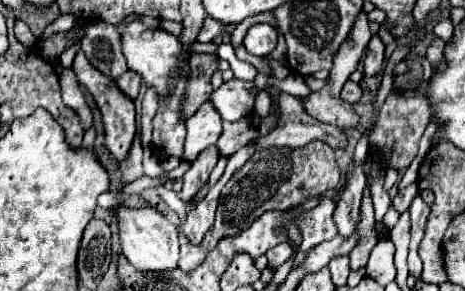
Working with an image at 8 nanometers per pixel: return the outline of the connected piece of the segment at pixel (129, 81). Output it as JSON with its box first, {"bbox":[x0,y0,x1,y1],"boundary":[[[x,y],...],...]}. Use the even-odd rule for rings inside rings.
{"bbox":[116,70,140,100],"boundary":[[[128,70],[128,72],[124,72],[124,74],[116,80],[116,84],[118,84],[118,88],[120,88],[122,92],[126,92],[126,94],[134,100],[136,94],[138,94],[138,90],[140,90],[140,76],[138,76],[134,70]]]}

